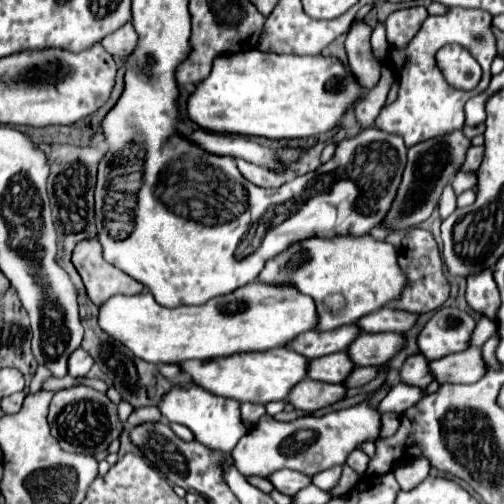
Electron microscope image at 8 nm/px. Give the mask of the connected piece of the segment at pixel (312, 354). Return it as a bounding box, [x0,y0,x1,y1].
[290,324,362,358]

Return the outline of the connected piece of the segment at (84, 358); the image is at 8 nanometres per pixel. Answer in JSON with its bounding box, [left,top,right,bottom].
[68,348,94,376]

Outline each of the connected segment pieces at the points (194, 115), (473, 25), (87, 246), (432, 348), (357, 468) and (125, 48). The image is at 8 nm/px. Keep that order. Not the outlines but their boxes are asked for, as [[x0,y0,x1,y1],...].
[[188,50,366,140],[376,8,496,146],[72,238,144,306],[418,306,476,362],[348,450,370,478],[102,22,136,56]]

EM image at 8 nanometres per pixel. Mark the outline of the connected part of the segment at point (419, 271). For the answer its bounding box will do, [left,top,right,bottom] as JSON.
[390,228,450,314]

